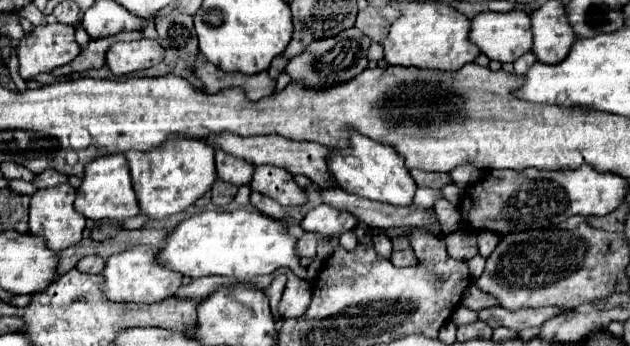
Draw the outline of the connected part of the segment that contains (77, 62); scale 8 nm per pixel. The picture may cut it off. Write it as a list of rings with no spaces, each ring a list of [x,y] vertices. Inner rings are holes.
[[[123,32],[117,36],[109,36],[109,38],[99,38],[99,40],[91,40],[81,52],[79,56],[63,68],[55,68],[51,74],[53,76],[63,76],[63,74],[71,74],[71,72],[83,72],[83,70],[91,70],[91,68],[101,68],[105,64],[105,52],[111,44],[115,44],[117,40],[139,40],[141,32]]]

